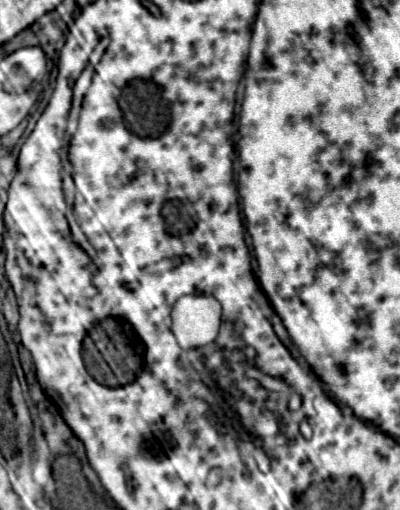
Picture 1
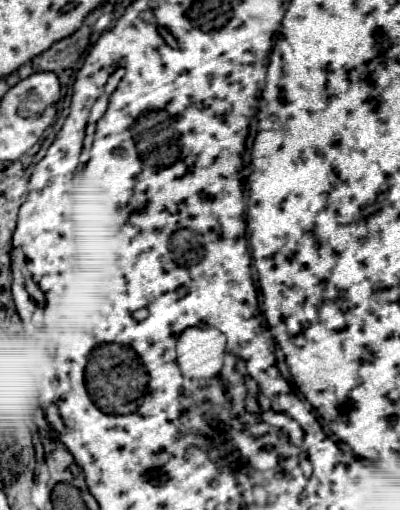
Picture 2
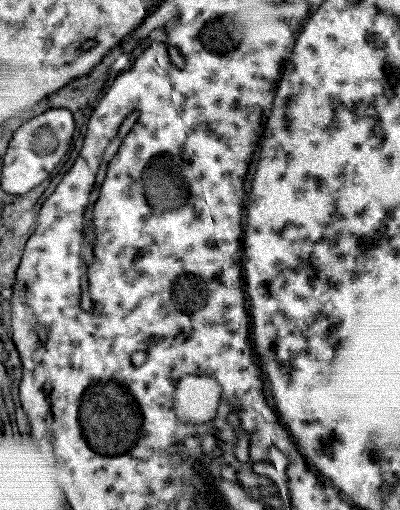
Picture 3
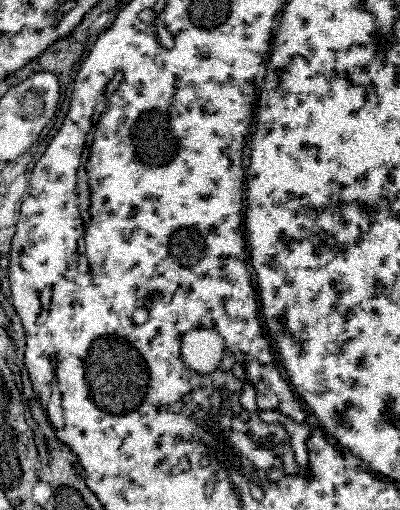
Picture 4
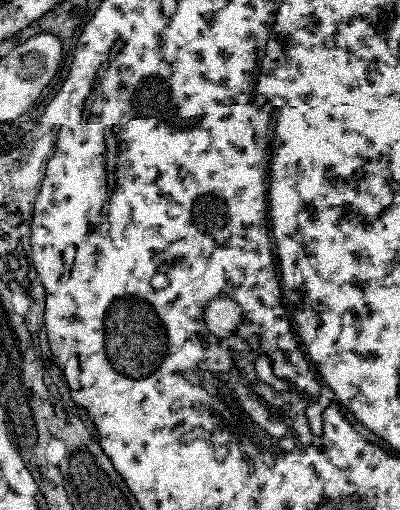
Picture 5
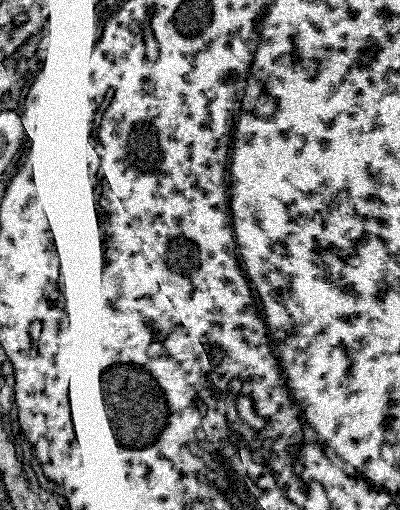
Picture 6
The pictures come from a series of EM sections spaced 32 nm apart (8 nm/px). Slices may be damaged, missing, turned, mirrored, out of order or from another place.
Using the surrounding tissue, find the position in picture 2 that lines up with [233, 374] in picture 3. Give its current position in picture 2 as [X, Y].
[236, 325]

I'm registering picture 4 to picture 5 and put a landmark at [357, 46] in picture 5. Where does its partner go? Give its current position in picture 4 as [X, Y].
[355, 72]

